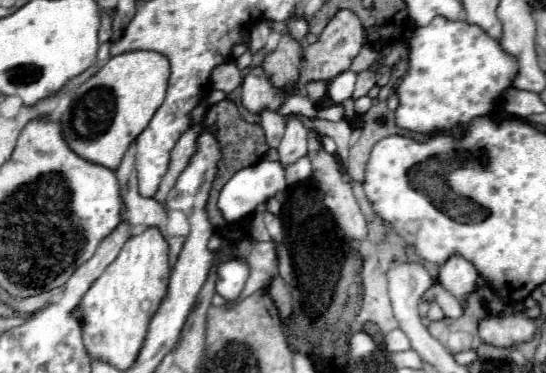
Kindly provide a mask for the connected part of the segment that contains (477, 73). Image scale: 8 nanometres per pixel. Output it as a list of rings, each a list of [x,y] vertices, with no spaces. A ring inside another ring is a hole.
[[[436,17],[430,25],[418,27],[410,39],[408,73],[396,89],[400,105],[396,123],[416,133],[448,131],[458,123],[488,115],[494,101],[512,85],[516,59],[506,55],[498,41],[488,37],[480,27],[466,21],[448,21]]]

